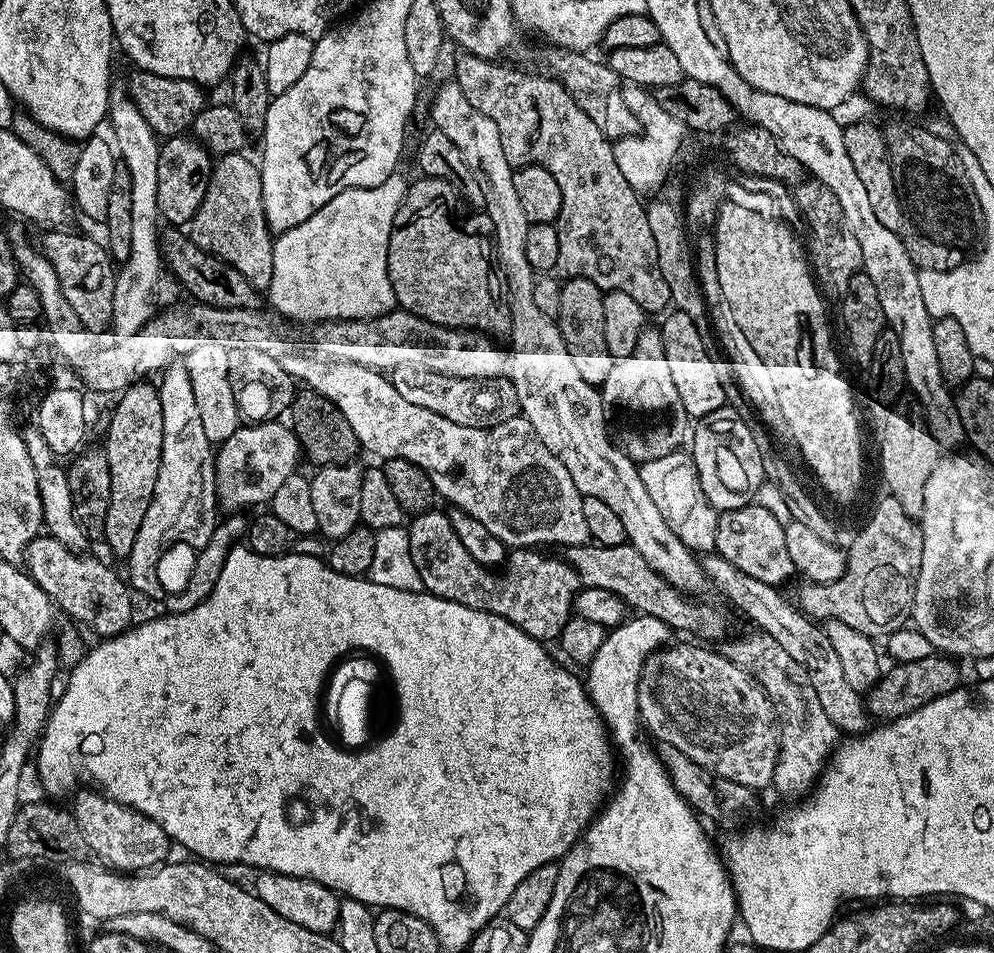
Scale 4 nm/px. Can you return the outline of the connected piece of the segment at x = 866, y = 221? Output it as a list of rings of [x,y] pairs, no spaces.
[[[755,90],[747,94],[748,116],[752,119],[749,121],[766,129],[773,140],[799,162],[801,169],[808,171],[809,168],[812,171],[809,173],[815,179],[834,190],[838,206],[842,206],[842,214],[846,218],[846,226],[850,226],[850,234],[858,238],[858,246],[862,250],[862,270],[878,290],[885,325],[898,334],[898,342],[902,346],[904,379],[911,395],[923,408],[924,419],[933,438],[940,446],[963,441],[964,427],[958,418],[956,402],[938,366],[938,350],[934,350],[932,329],[934,319],[927,313],[922,300],[918,269],[910,254],[906,254],[903,235],[895,228],[882,226],[882,222],[878,222],[874,215],[870,194],[866,194],[866,185],[862,183],[862,178],[858,178],[858,170],[854,170],[854,162],[850,162],[850,154],[846,150],[845,127],[834,122],[827,108],[815,108]]]

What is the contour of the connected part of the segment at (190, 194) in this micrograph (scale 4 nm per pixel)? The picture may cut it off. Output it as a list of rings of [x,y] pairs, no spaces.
[[[191,135],[169,136],[161,143],[158,154],[158,210],[172,226],[191,225],[202,198],[210,186],[214,157],[199,140]]]

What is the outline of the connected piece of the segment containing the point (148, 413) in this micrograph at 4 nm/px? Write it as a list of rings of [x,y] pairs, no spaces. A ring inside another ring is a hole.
[[[137,382],[119,393],[116,409],[108,420],[108,437],[102,441],[110,462],[110,510],[106,510],[103,543],[114,555],[127,558],[134,537],[146,518],[146,509],[154,498],[158,466],[162,462],[162,402],[155,383]]]

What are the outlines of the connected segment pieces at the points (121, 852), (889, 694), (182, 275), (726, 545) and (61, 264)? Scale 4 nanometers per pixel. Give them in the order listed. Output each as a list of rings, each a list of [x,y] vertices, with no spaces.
[[[99,791],[79,792],[75,793],[76,805],[72,804],[70,809],[97,861],[117,872],[139,874],[169,859],[170,841],[159,822],[117,800],[105,798]]]
[[[933,654],[926,658],[918,658],[905,664],[893,663],[892,669],[885,671],[872,688],[866,692],[866,707],[876,718],[896,719],[899,716],[921,708],[926,702],[938,698],[942,694],[953,692],[961,687],[960,668],[951,655]]]
[[[168,230],[162,236],[162,252],[172,263],[178,279],[184,283],[185,288],[192,296],[193,301],[218,306],[219,308],[254,308],[261,302],[261,293],[251,279],[243,276],[240,268],[227,264],[225,260],[218,259],[212,253],[202,250],[193,242],[191,235],[182,233],[180,230]]]
[[[750,503],[729,512],[719,513],[716,517],[718,530],[716,531],[715,555],[726,558],[738,570],[750,574],[767,584],[779,585],[784,576],[784,568],[790,565],[790,553],[786,547],[785,524],[778,522],[769,510]]]
[[[48,230],[43,235],[42,251],[54,266],[62,294],[74,306],[74,314],[78,314],[89,333],[107,329],[112,322],[117,273],[107,247],[88,236],[71,236],[68,230]]]

